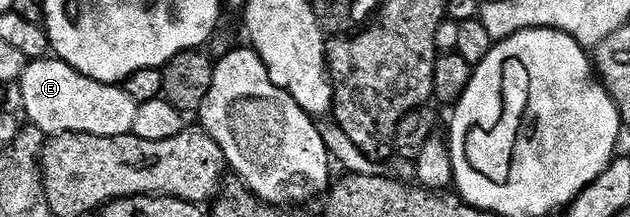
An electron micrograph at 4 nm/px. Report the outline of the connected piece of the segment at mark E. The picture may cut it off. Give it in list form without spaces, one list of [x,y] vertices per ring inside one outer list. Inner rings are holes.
[[[45,58],[31,61],[20,75],[18,87],[20,87],[20,100],[24,103],[24,112],[28,115],[27,123],[43,132],[45,137],[51,138],[63,132],[81,132],[95,136],[127,136],[134,126],[134,114],[138,106],[134,98],[130,98],[130,94],[124,92],[123,87],[86,78],[62,59]]]

